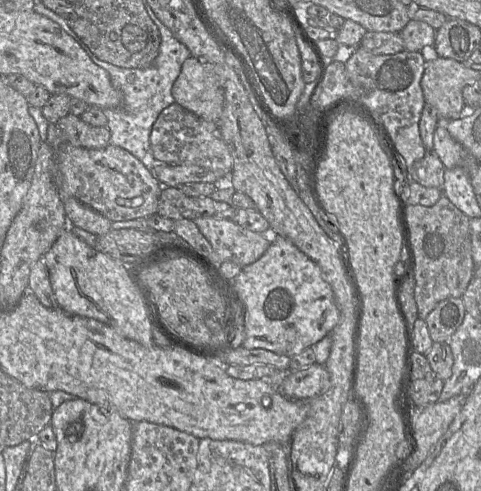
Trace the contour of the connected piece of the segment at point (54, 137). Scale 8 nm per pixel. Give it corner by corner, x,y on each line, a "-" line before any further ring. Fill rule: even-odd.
68,114
48,127
47,143
54,152
61,144
86,149
103,149
110,145
111,134
107,127
94,127
80,117

